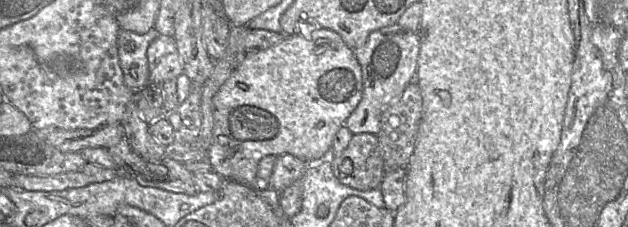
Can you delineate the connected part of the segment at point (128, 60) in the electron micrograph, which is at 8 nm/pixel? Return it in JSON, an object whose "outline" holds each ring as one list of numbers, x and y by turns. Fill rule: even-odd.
{"outline":[[152,27,145,34,137,34,120,29,118,34,118,55,124,83,134,93,149,85,149,68,147,49,149,44,159,36,158,31],[133,42,134,50,128,52,124,45]]}

